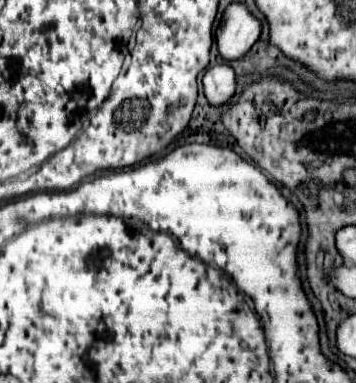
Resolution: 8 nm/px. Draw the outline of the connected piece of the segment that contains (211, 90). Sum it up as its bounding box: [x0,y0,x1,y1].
[204,65,236,105]

